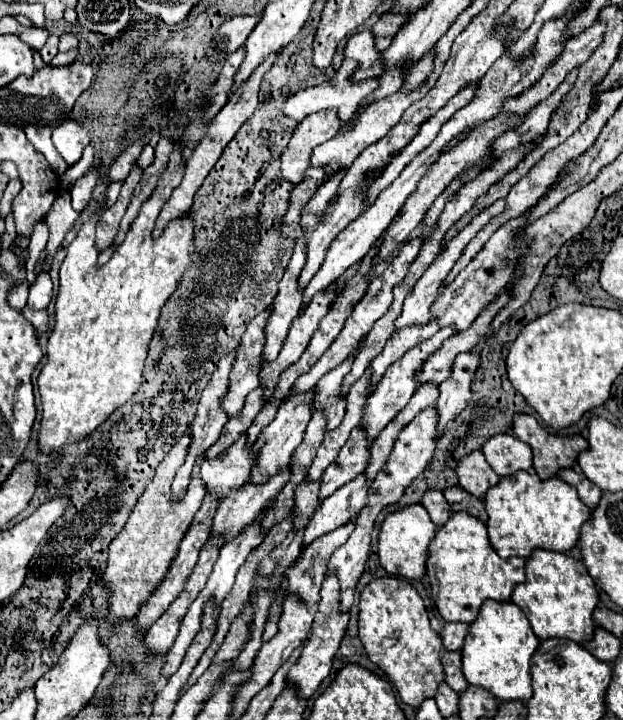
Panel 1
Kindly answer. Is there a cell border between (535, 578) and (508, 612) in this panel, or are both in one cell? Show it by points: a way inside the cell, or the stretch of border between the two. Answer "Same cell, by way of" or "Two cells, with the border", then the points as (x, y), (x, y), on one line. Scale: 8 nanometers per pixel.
Two cells, with the border (511, 600), (512, 603), (515, 603), (524, 611), (536, 637), (540, 640)

